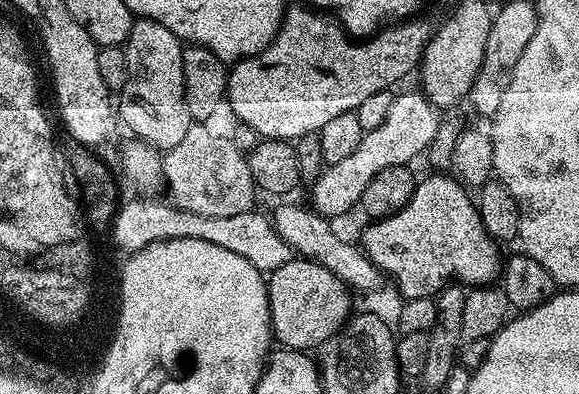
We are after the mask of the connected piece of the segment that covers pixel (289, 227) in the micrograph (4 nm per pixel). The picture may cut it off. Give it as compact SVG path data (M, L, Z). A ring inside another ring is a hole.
M279 205L275 209L275 214L271 213L269 218L276 232L300 258L324 265L352 290L375 293L383 284L385 285L383 272L369 260L358 244L350 245L349 242L343 241L342 235L331 226L334 224L328 218L320 217L310 208L302 209L299 205Z

